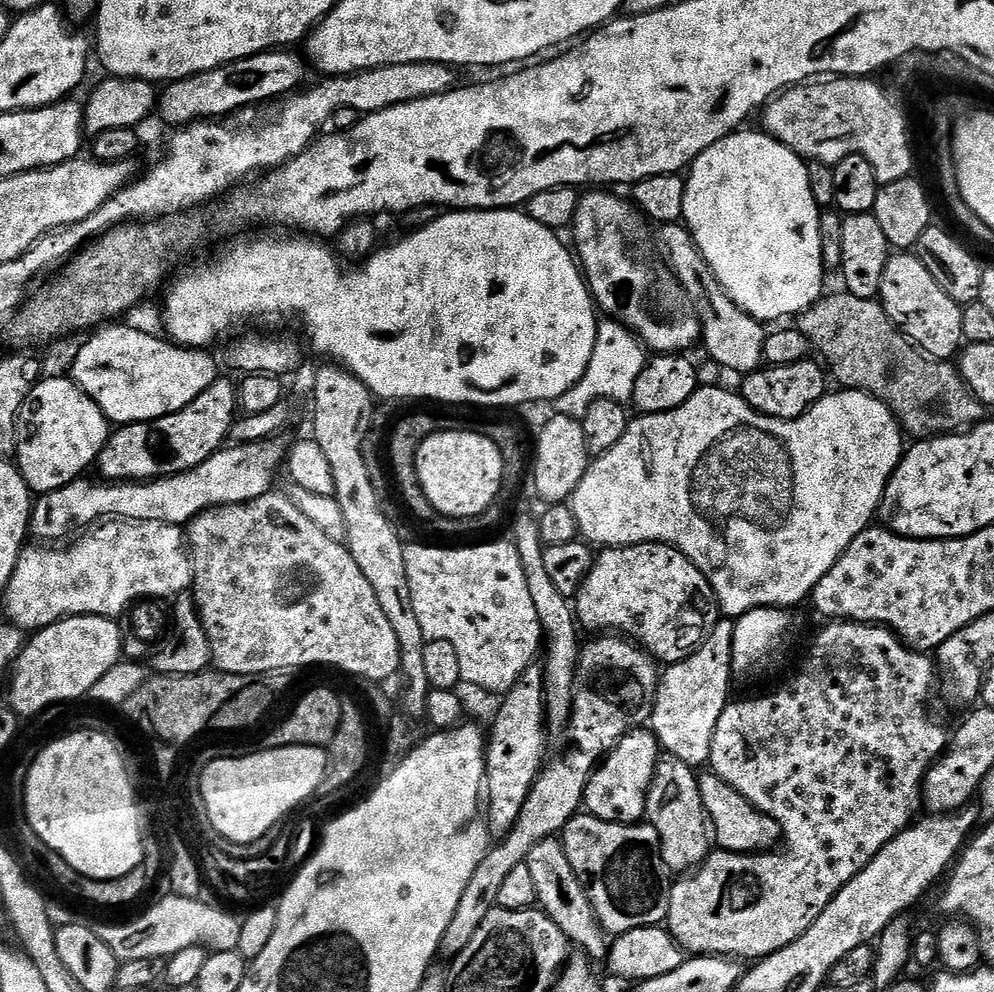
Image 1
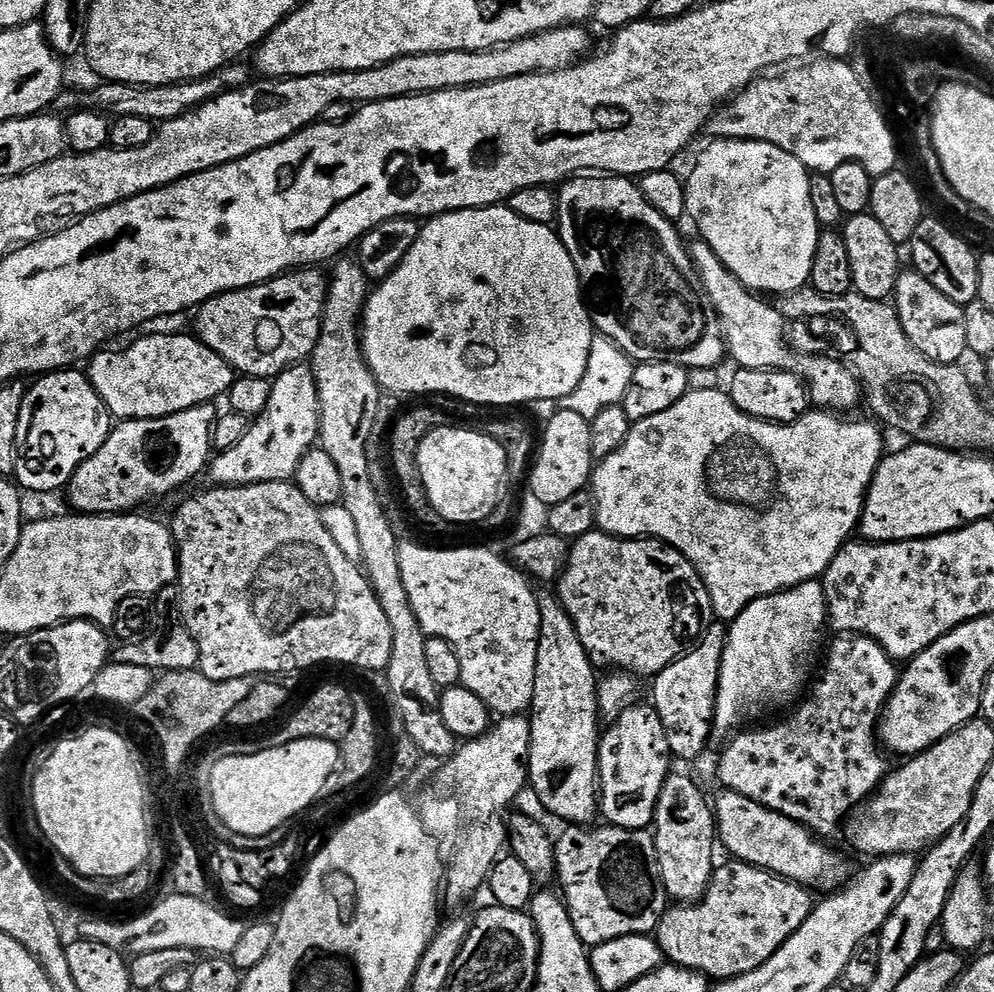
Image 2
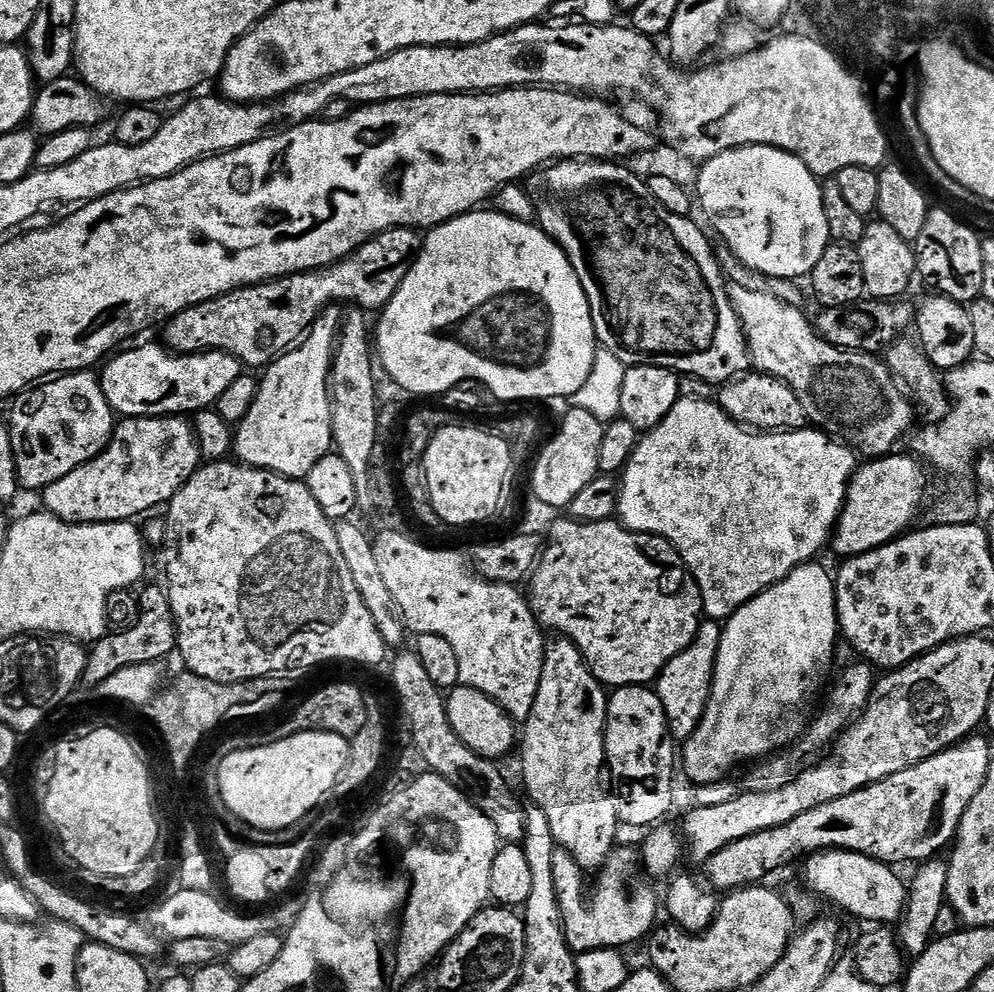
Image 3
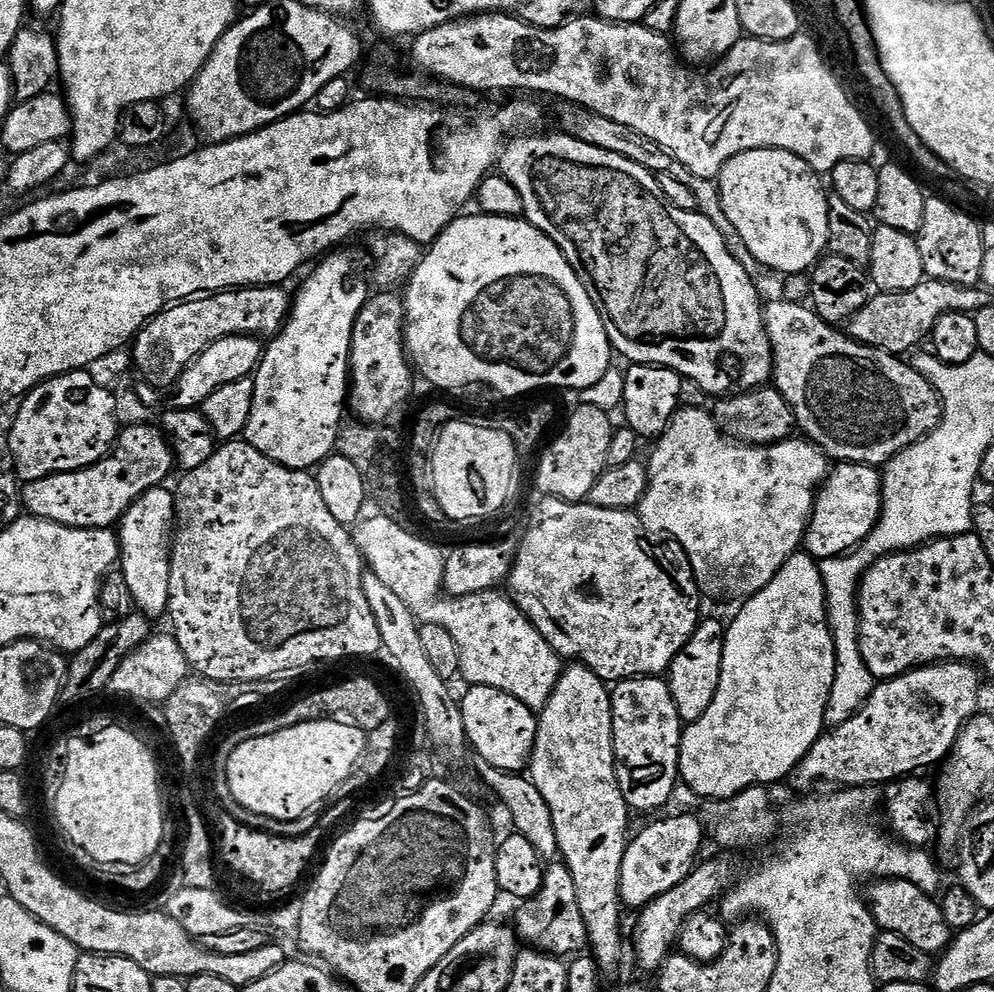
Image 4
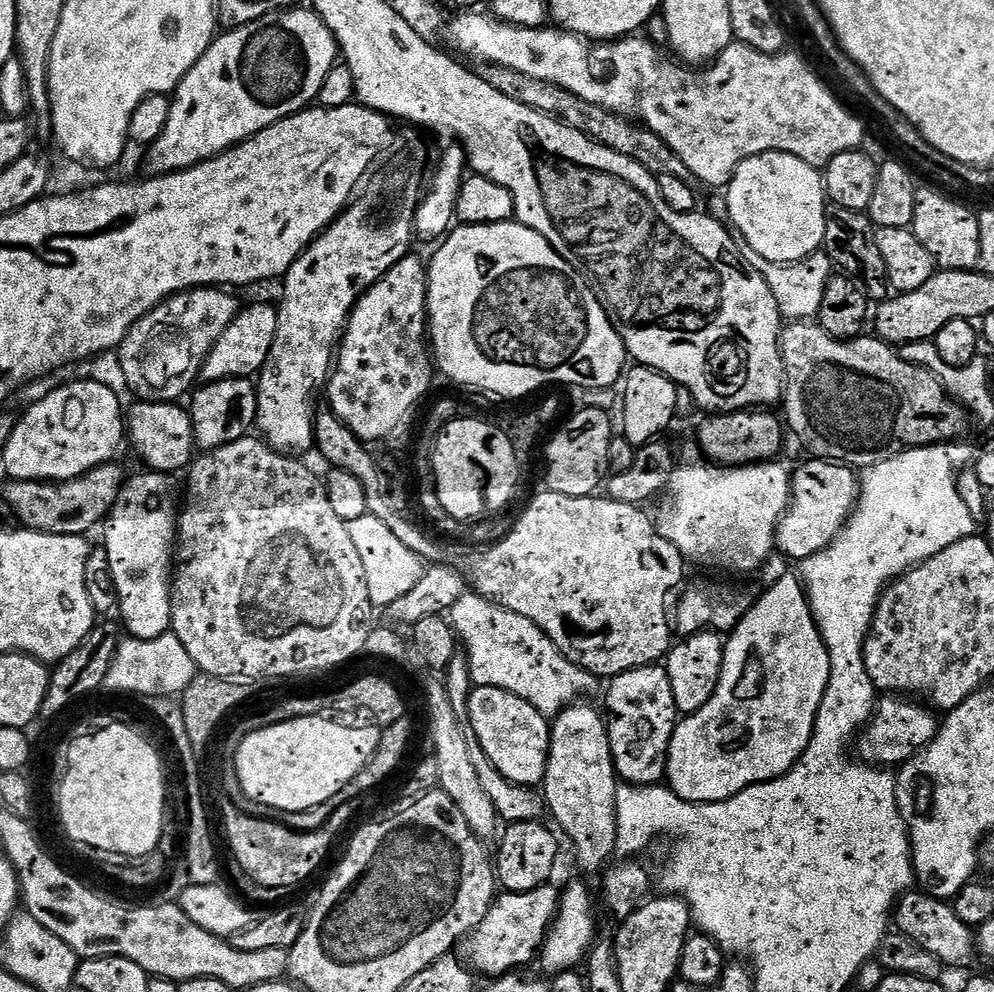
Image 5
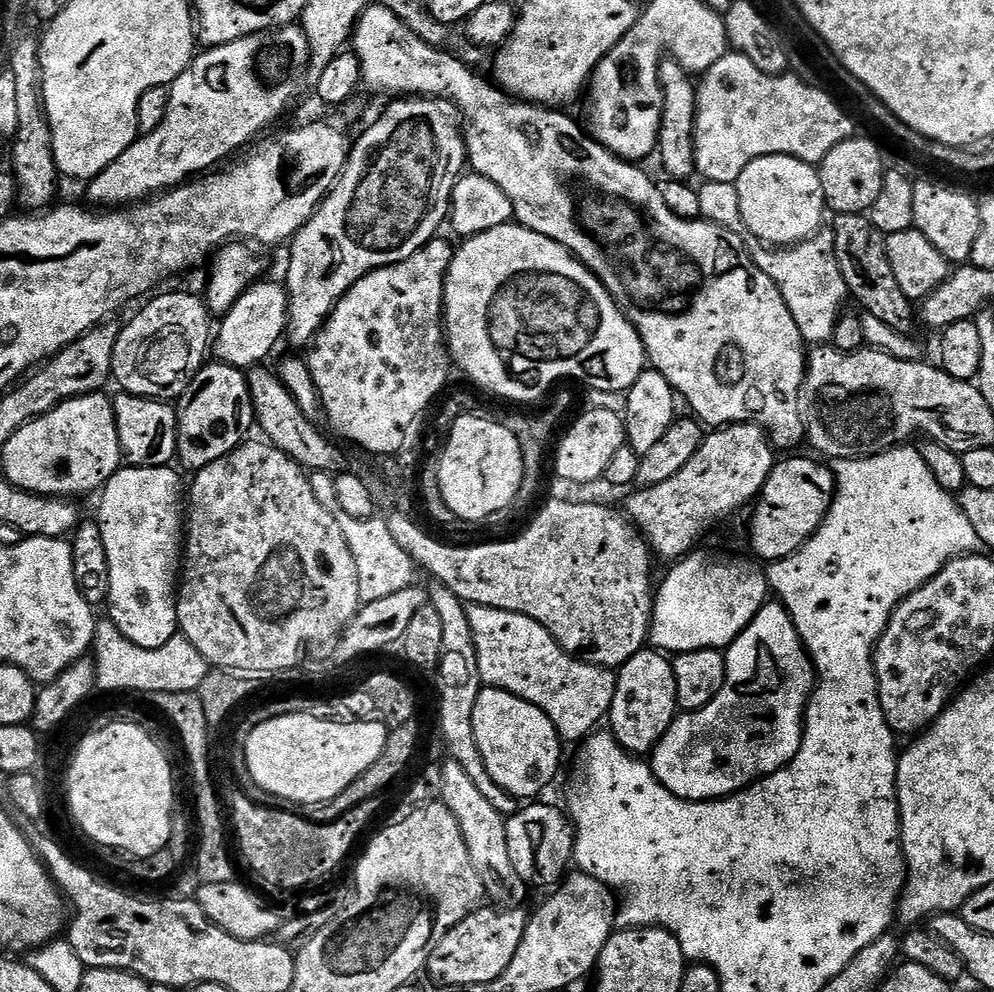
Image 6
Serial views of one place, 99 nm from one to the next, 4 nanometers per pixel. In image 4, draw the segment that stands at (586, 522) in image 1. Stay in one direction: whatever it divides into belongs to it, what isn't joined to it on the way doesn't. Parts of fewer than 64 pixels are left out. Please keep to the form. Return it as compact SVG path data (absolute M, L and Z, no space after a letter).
M681 407L663 436L655 441L656 449L646 460L648 488L640 499L638 515L649 533L661 532L668 536L664 538L680 545L705 597L737 602L752 597L774 579L792 555L801 551L816 493L828 478L830 460L807 439L796 439L767 446L733 442L708 408Z

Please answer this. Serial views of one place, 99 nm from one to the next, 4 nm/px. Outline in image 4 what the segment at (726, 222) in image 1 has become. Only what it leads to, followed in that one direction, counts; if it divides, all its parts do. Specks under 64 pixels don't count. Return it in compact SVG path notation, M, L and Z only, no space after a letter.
M763 148L762 150L750 150L746 154L738 154L734 158L730 158L730 162L726 162L726 166L722 166L718 177L718 187L721 196L722 208L726 215L730 218L730 223L738 230L738 240L746 244L750 250L750 257L757 260L765 269L773 268L776 272L796 272L792 274L804 274L809 271L825 255L828 246L828 198L829 193L824 192L824 188L820 185L821 177L813 172L812 167L802 158L798 158L794 154L790 154L786 150L778 150L777 148Z

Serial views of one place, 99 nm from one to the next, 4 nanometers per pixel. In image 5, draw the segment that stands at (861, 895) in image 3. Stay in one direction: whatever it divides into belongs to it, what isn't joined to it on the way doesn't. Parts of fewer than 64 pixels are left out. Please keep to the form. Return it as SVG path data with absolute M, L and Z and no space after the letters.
M909 890L900 897L894 909L894 924L903 936L918 942L922 950L930 950L930 954L934 954L934 958L938 958L938 962L942 962L945 969L968 968L978 960L978 940L973 929L958 918L953 905L947 900L939 900L937 896L930 896L923 890Z

